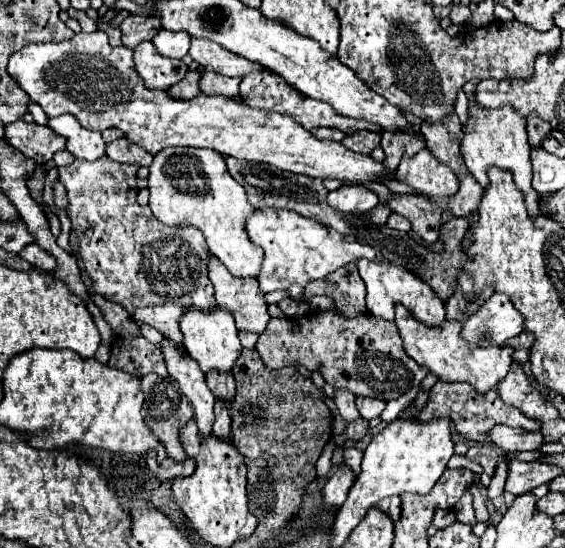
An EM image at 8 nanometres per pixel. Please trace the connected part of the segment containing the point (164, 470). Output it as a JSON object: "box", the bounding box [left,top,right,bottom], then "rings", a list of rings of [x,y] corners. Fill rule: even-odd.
{"box":[157,459,195,481],"rings":[[[163,459],[159,463],[157,469],[157,477],[161,477],[163,481],[171,481],[179,475],[193,475],[195,473],[195,461],[193,459],[185,459],[185,461],[173,461],[173,459]]]}

